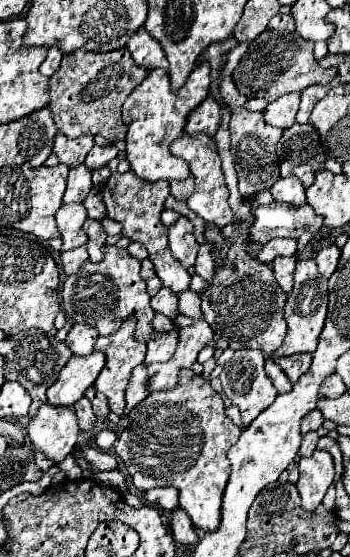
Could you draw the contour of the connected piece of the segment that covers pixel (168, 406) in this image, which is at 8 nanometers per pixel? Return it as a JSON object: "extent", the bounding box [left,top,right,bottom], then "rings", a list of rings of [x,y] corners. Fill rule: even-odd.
{"extent":[116,369,242,531],"rings":[[[182,369],[178,377],[174,389],[146,397],[130,411],[130,423],[116,441],[116,455],[124,461],[138,489],[176,487],[180,491],[180,507],[192,523],[214,531],[218,527],[222,487],[226,487],[230,475],[226,451],[238,441],[242,429],[224,413],[220,395],[206,379],[190,369]]]}

